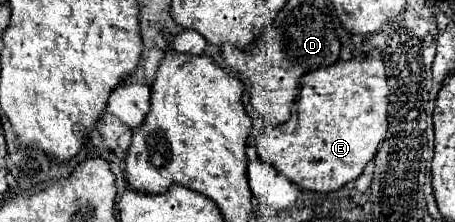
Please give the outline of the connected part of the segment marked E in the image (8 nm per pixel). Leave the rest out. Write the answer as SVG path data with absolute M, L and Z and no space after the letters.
M371 50L359 58L351 58L347 62L339 60L331 66L317 68L307 72L301 80L299 102L297 102L297 124L291 120L265 130L257 138L257 150L265 162L275 166L283 176L287 176L293 184L303 190L315 192L331 192L361 176L363 168L375 158L379 144L387 134L387 108L389 108L389 86L385 76L385 64L379 50Z

